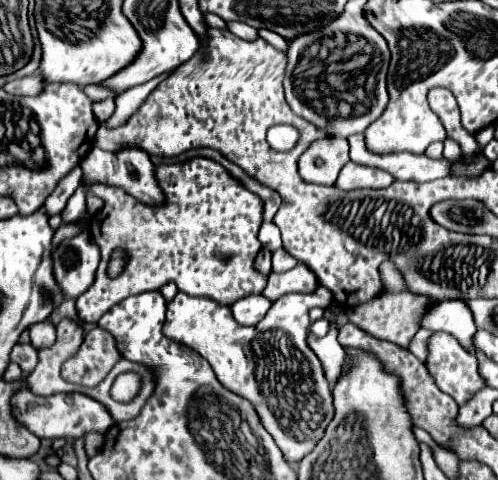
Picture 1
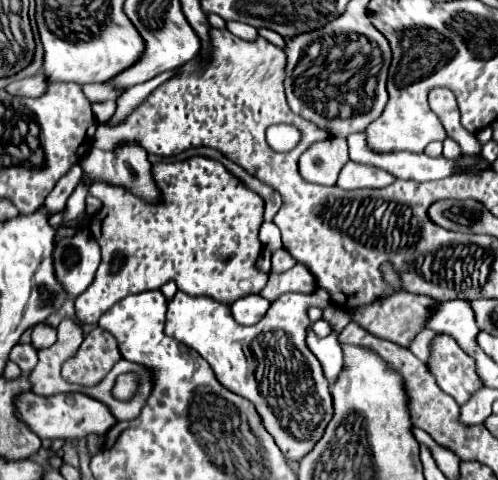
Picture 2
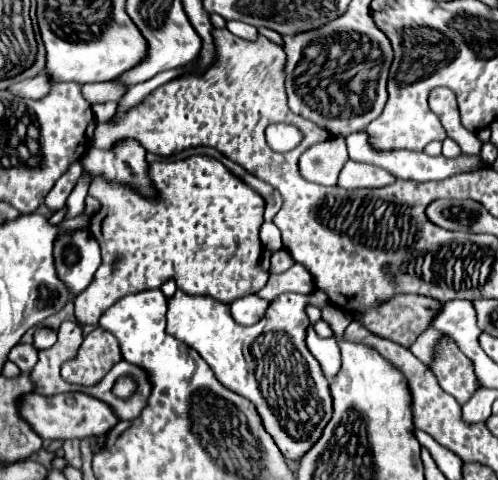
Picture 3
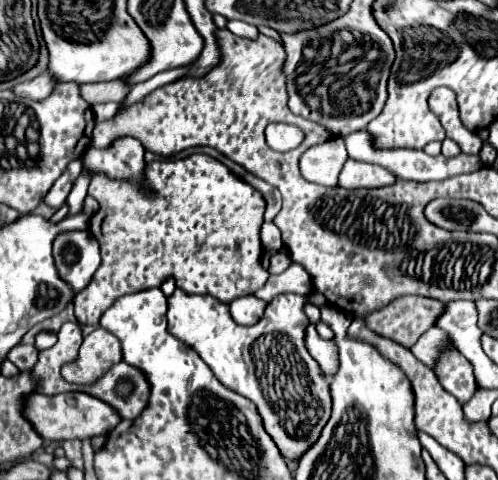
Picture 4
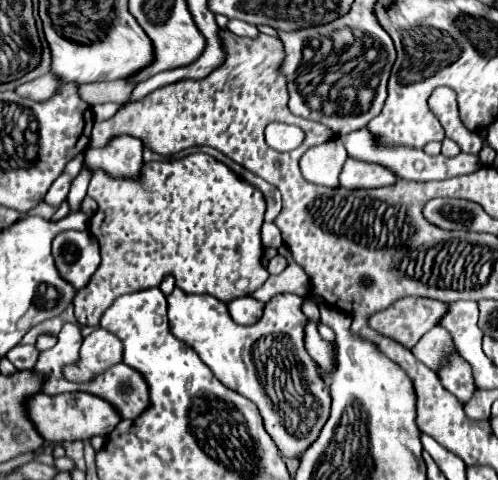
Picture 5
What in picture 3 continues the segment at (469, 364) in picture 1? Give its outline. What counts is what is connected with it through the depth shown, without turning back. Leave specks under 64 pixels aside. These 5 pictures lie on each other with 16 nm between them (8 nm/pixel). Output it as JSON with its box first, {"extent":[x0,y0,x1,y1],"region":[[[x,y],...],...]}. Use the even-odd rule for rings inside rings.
{"extent":[430,336,480,404],"region":[[[442,336],[436,342],[430,370],[436,376],[440,388],[452,394],[460,404],[466,404],[470,396],[480,388],[472,360],[460,352],[458,344],[450,336]]]}

